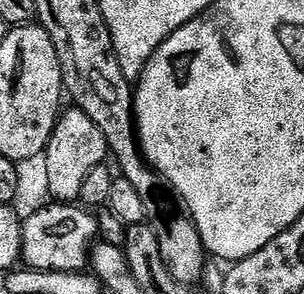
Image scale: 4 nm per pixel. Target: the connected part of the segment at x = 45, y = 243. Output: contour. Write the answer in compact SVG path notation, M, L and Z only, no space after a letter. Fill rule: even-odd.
M55 201L49 204L24 219L23 262L34 271L83 272L98 239L97 216L80 205Z

